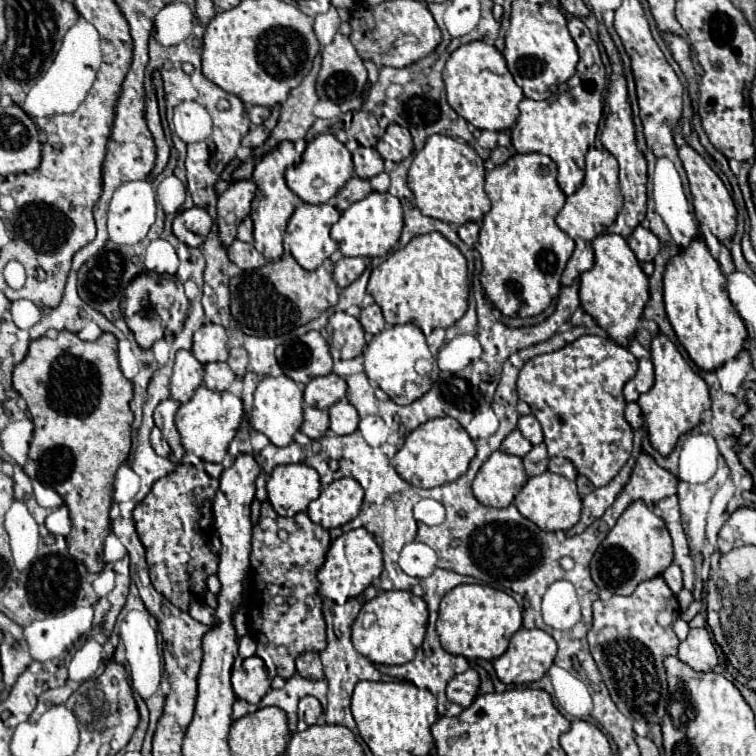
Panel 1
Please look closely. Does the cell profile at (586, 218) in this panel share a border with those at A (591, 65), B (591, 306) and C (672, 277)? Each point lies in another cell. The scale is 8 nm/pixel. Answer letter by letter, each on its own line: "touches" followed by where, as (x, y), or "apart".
A: touches (585, 170)
B: touches (593, 254)
C: apart

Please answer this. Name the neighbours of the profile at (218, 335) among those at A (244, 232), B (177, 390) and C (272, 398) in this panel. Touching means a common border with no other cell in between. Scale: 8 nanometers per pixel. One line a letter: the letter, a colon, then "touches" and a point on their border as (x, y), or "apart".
A: apart
B: touches (197, 358)
C: apart

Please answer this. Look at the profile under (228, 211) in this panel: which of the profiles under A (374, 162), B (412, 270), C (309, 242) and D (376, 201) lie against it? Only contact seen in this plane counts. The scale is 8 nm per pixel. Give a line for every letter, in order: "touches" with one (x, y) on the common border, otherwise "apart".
A: apart
B: apart
C: apart
D: apart

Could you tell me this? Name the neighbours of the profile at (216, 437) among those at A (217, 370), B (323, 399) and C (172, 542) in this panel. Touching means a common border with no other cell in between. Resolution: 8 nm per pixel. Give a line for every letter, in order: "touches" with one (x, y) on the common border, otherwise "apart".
A: touches (211, 388)
B: apart
C: touches (177, 429)

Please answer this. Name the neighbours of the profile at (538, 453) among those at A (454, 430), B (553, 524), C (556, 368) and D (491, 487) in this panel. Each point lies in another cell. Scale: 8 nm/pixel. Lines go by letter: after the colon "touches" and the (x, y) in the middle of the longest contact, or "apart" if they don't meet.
A: apart
B: touches (538, 474)
C: touches (546, 449)
D: touches (524, 468)

